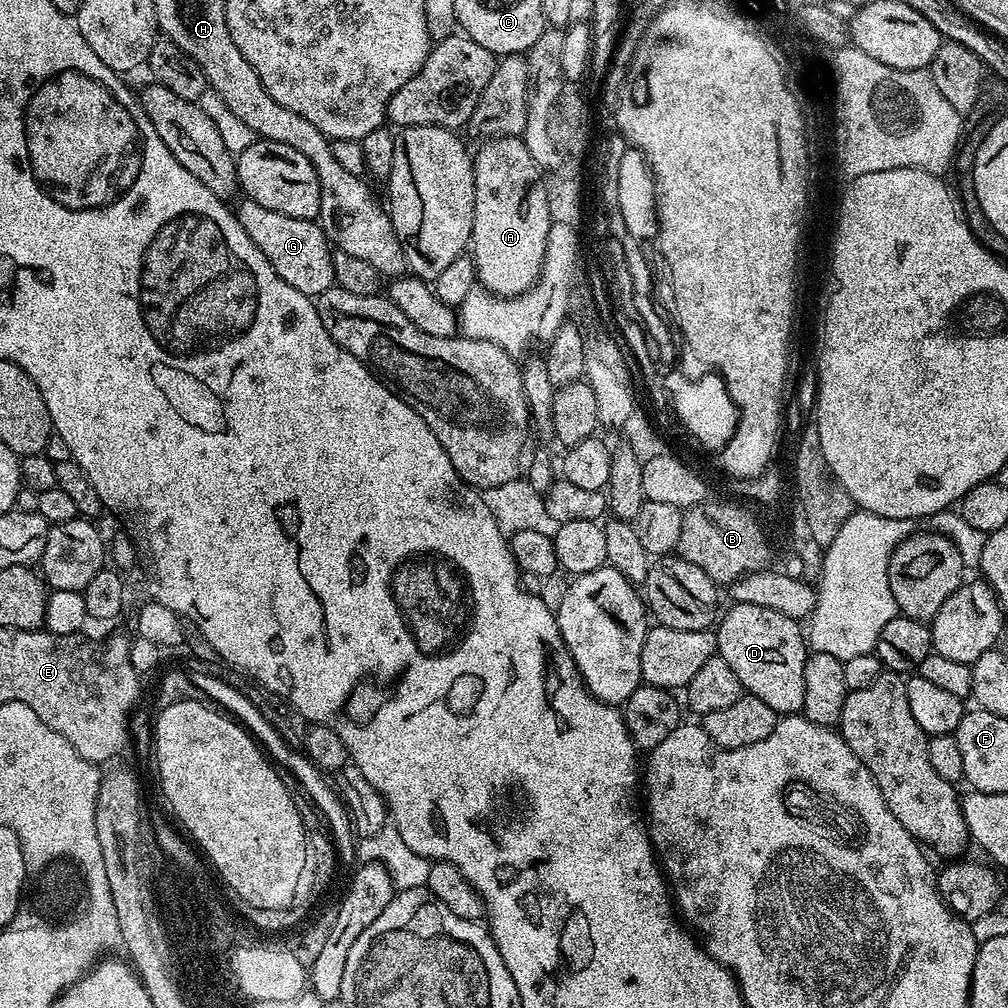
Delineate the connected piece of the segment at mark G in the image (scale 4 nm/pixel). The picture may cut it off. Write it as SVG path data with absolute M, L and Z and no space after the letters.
M244 198L241 201L235 213L240 219L242 230L246 230L250 242L254 242L258 250L266 254L266 262L274 266L276 276L282 278L286 286L294 286L294 290L315 298L336 284L332 261L334 248L316 220L290 218L286 214L266 210L253 200Z

